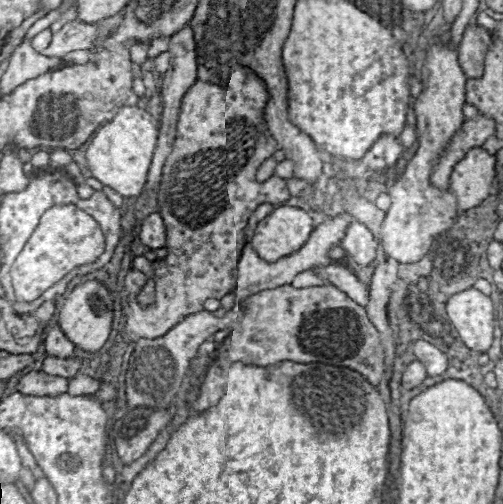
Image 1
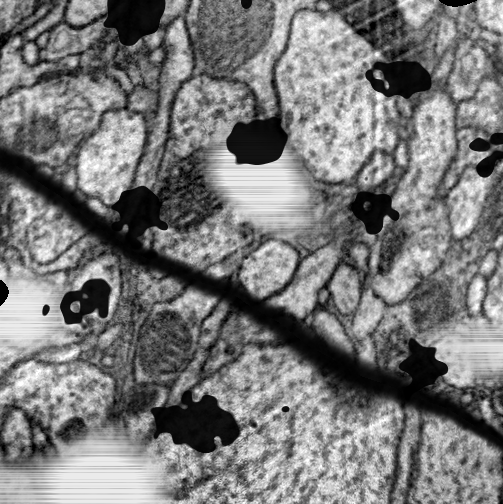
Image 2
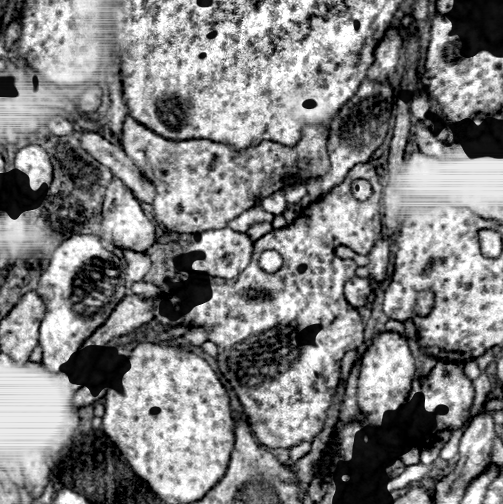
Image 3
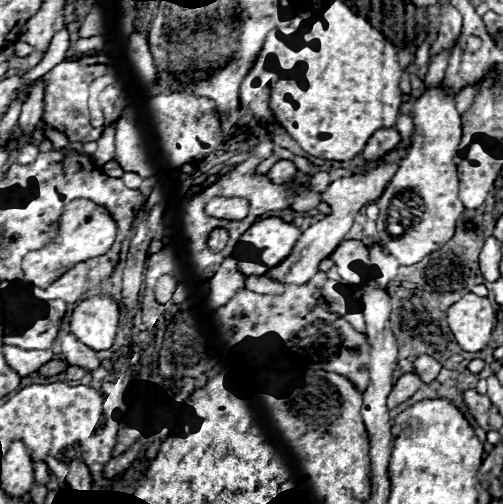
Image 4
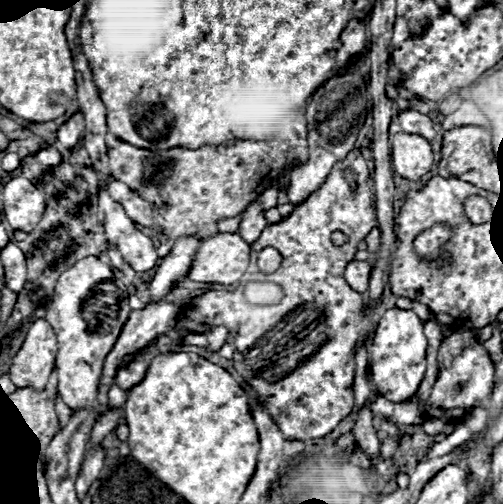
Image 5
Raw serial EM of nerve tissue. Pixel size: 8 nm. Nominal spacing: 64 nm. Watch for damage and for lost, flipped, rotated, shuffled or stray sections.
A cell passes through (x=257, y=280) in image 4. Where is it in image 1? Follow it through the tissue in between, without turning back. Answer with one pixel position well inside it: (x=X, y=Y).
(x=307, y=279)

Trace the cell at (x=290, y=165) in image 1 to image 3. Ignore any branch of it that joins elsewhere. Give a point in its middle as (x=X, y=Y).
(x=196, y=335)

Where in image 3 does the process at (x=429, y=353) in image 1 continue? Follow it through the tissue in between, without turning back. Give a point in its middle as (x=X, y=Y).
(x=58, y=125)

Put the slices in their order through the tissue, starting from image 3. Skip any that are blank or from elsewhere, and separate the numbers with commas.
3, 5, 4, 2, 1

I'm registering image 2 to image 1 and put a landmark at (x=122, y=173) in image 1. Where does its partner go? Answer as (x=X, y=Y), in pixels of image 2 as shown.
(x=110, y=182)

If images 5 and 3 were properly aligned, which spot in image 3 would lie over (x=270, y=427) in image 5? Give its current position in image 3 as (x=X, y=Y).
(x=243, y=428)

